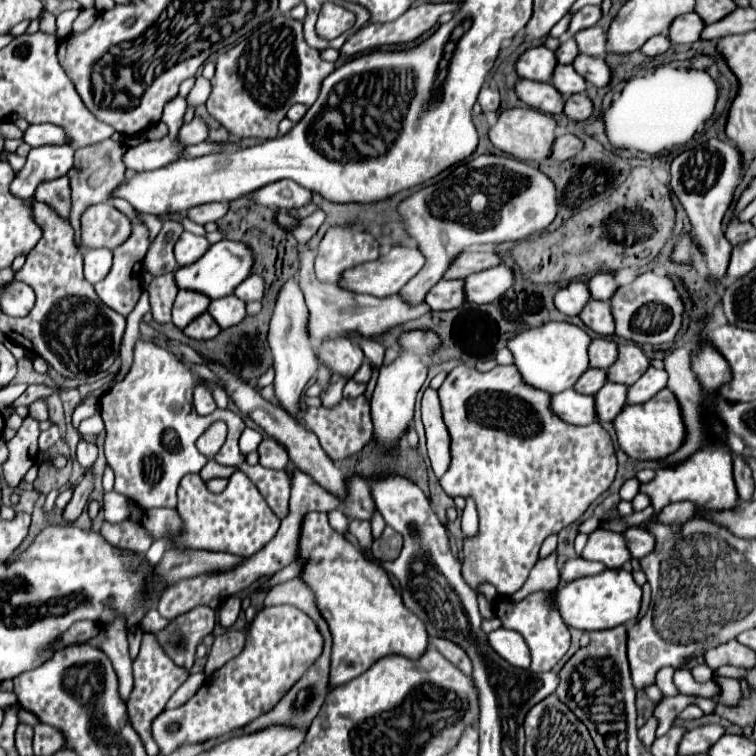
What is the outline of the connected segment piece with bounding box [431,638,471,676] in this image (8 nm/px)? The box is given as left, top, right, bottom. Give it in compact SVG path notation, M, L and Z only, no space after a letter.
M433 638L431 644L433 644L453 666L457 666L465 676L471 676L471 660L469 660L469 656L467 656L457 644L453 644L453 642L449 642L449 640L443 640L443 638Z

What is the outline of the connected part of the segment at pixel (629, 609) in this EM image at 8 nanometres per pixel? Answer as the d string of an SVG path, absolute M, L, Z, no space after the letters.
M603 570L595 576L583 576L565 586L553 590L553 604L559 610L567 626L579 630L607 630L619 624L627 624L637 618L641 606L641 588L635 584L631 572L625 570Z

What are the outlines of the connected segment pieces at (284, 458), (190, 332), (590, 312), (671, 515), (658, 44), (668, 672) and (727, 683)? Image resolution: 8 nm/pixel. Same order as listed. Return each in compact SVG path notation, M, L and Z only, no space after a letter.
M265 438L259 444L259 456L261 456L261 466L267 466L267 468L283 468L285 470L291 462L283 444L279 444L273 438Z
M201 314L201 316L197 316L185 330L183 330L189 338L195 338L195 340L211 340L211 338L215 338L219 332L221 332L221 328L217 326L217 322L211 318L211 314Z
M589 300L587 308L583 308L583 312L579 314L579 318L583 320L583 324L587 328L591 328L593 332L601 334L601 336L613 336L615 324L613 324L613 316L611 316L611 306L609 302L599 302L599 300Z
M675 502L675 504L669 504L661 514L659 514L659 522L663 524L683 524L685 520L689 520L691 516L697 516L699 512L695 512L697 508L689 502Z
M659 34L659 36L649 38L649 40L643 44L641 52L643 52L645 56L657 56L657 54L663 54L663 52L665 52L669 46L671 46L669 38L667 38L665 34Z
M669 666L663 667L657 672L655 676L655 686L663 692L663 696L675 696L679 694L675 684L673 684L673 674L675 669Z
M715 678L715 680L719 680L717 684L721 686L721 700L725 704L739 702L739 698L741 698L741 686L739 686L737 680L733 680L733 678Z

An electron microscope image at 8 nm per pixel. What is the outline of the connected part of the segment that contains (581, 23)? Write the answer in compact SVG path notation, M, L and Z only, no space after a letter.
M585 6L585 8L581 8L571 18L567 36L575 36L575 32L579 32L583 28L589 28L589 26L595 26L599 22L599 18L601 18L601 6Z

